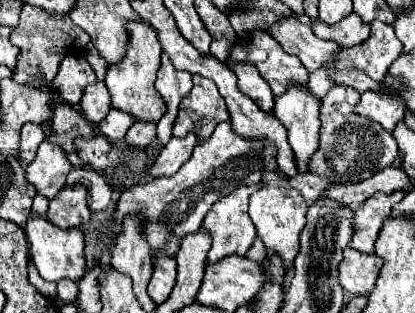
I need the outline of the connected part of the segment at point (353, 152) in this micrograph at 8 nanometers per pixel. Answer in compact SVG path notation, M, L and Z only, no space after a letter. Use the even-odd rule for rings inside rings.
M342 84L330 88L320 106L320 120L322 120L320 148L310 162L310 172L326 176L332 182L346 184L346 182L366 180L394 162L394 158L398 156L398 144L394 136L370 120L358 118L352 112L358 102L360 102L358 90Z

